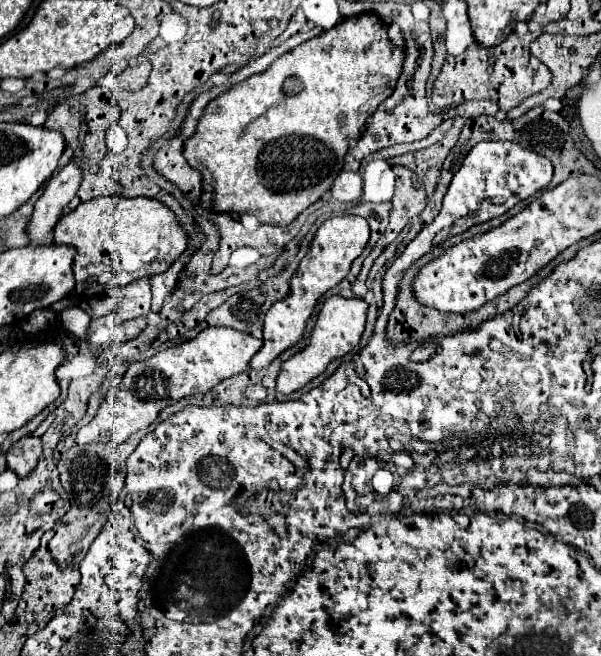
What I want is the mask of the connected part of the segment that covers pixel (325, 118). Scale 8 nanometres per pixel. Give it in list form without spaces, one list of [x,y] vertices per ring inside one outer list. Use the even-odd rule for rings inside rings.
[[[374,14],[344,18],[332,30],[280,56],[266,72],[256,74],[212,100],[198,122],[198,132],[184,146],[184,158],[204,178],[202,208],[214,212],[252,212],[262,224],[288,226],[310,204],[320,200],[342,172],[350,142],[360,136],[368,116],[396,88],[404,50],[388,38],[386,26]],[[296,78],[296,86],[288,80]]]

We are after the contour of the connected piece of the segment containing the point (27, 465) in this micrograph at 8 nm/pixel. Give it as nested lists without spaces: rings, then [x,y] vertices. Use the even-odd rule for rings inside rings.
[[[34,436],[22,438],[6,454],[8,468],[18,478],[26,478],[36,468],[36,462],[40,460],[40,454],[42,454],[42,442],[40,442],[40,438],[34,438]]]

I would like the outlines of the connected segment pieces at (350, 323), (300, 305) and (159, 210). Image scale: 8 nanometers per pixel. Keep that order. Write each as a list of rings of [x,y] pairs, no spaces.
[[[342,296],[328,298],[324,302],[320,314],[318,314],[310,344],[300,354],[296,354],[288,362],[284,362],[282,372],[276,380],[278,392],[280,394],[292,394],[296,390],[302,390],[308,382],[312,382],[316,376],[320,376],[330,362],[352,352],[360,344],[360,338],[364,334],[366,314],[368,314],[368,302],[364,302],[360,298],[342,298]]]
[[[336,216],[336,218],[326,220],[318,228],[318,232],[316,232],[316,236],[310,244],[308,254],[304,256],[304,260],[298,266],[298,272],[292,278],[288,296],[284,300],[278,300],[266,314],[266,320],[264,320],[264,346],[260,348],[256,358],[250,360],[252,370],[260,370],[260,368],[268,366],[282,352],[286,352],[288,348],[292,348],[294,344],[298,344],[304,338],[306,322],[310,320],[310,316],[314,312],[316,302],[328,290],[332,290],[336,284],[340,284],[348,276],[354,258],[358,258],[362,254],[362,250],[368,244],[368,238],[370,238],[368,222],[360,216]]]
[[[100,196],[82,202],[74,212],[56,222],[54,244],[76,248],[76,294],[92,298],[104,294],[108,286],[126,286],[138,278],[150,278],[168,270],[168,266],[188,248],[188,234],[180,226],[176,214],[160,200]]]

